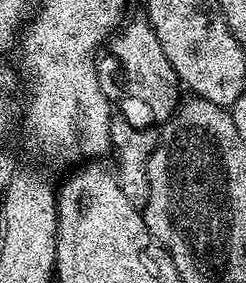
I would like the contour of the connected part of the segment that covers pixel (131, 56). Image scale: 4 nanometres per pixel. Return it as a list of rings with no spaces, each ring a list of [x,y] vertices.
[[[143,18],[125,21],[120,29],[112,35],[110,47],[118,65],[124,69],[124,78],[136,98],[163,124],[176,111],[182,98],[182,87],[174,68],[170,68],[170,60],[166,60],[166,52],[162,52],[162,44],[158,44],[158,36],[154,28]]]

